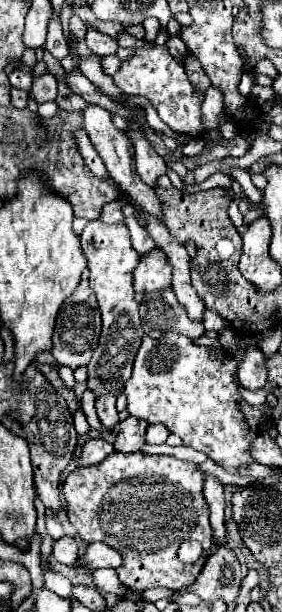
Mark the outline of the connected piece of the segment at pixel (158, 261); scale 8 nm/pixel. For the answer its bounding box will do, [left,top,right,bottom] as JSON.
[133,248,171,292]

